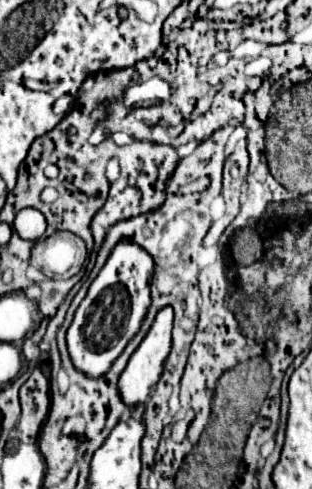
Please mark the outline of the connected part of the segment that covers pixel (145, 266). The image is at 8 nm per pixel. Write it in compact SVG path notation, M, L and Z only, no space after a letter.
M122 238L110 252L100 274L90 284L86 298L80 302L66 334L70 358L74 366L82 370L86 376L98 378L104 372L108 372L112 362L122 354L124 346L138 332L150 306L152 274L152 256L144 248L134 244L134 240Z

